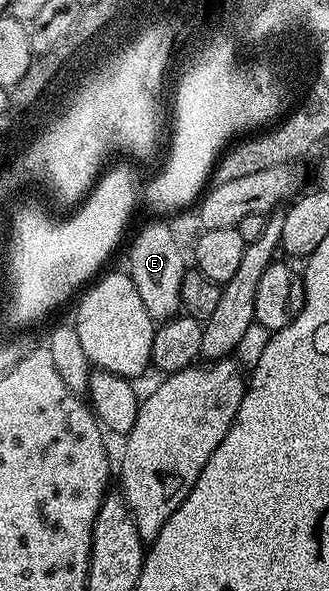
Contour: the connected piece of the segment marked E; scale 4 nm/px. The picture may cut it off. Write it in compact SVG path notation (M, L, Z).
M150 223L136 235L128 253L128 274L140 293L150 319L162 323L172 319L181 308L182 283L186 272L183 248L177 243L171 226Z

